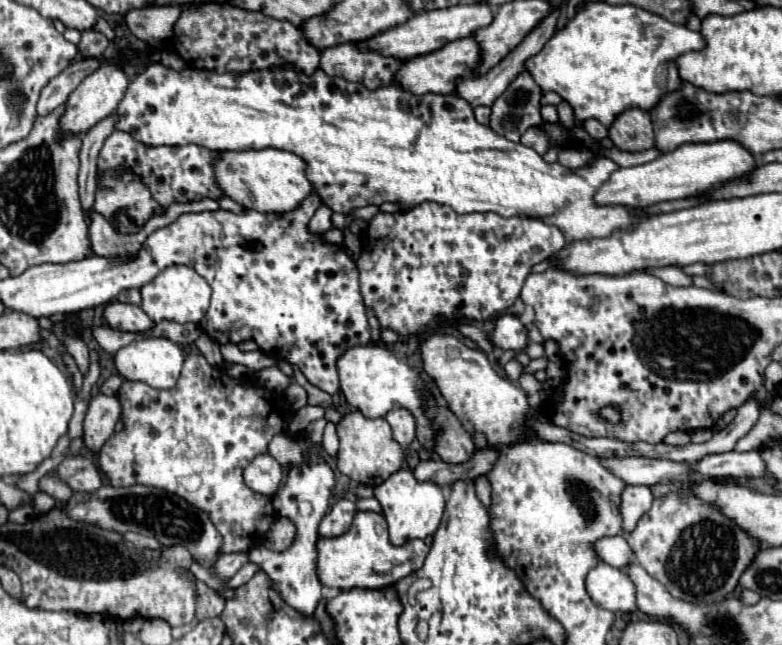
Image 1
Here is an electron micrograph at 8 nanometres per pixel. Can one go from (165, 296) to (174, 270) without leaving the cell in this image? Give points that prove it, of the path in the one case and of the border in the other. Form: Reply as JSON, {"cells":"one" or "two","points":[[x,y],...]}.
{"cells":"one","points":[[175,284]]}

